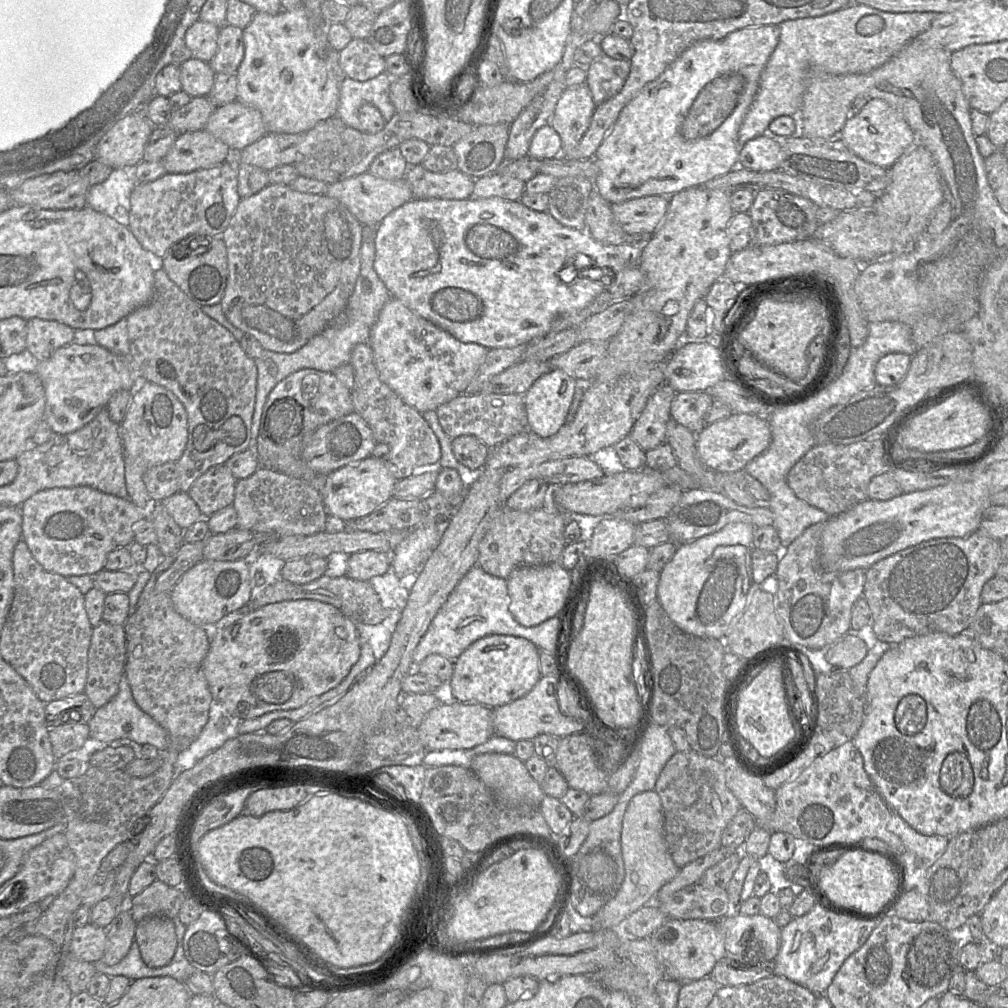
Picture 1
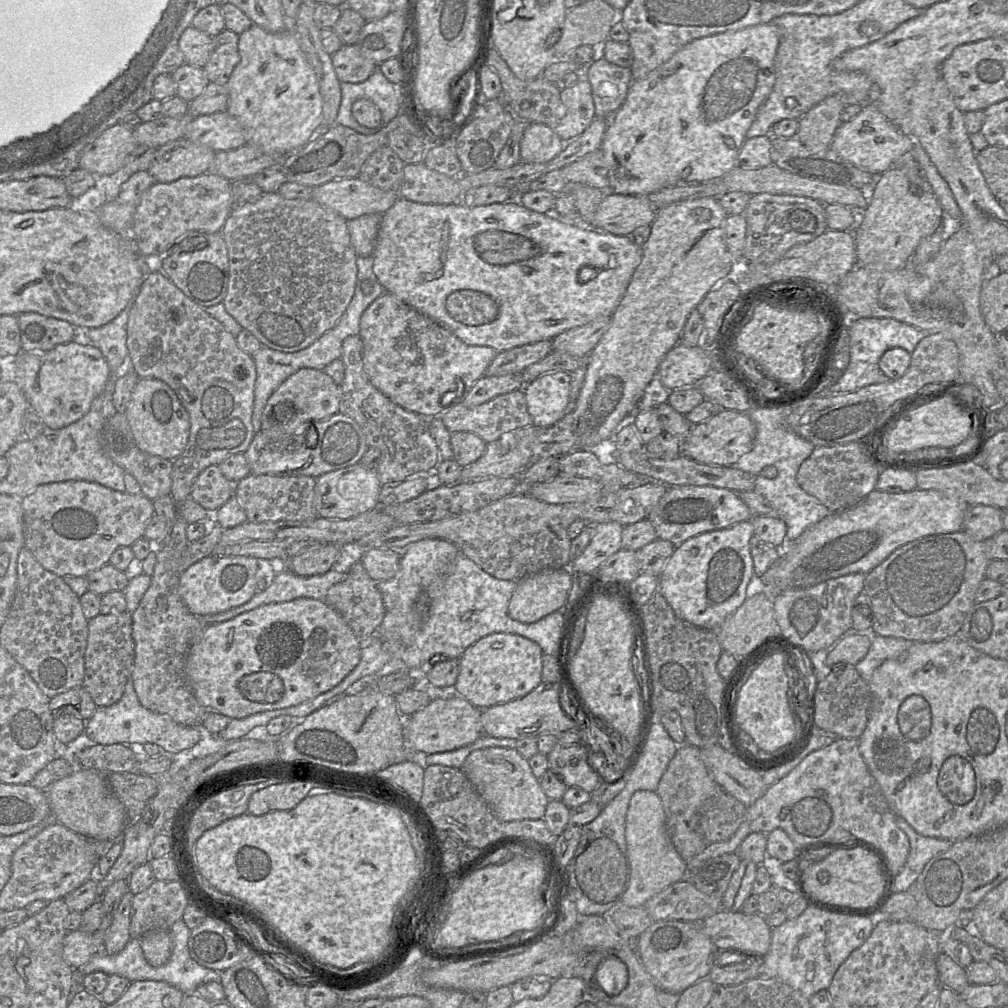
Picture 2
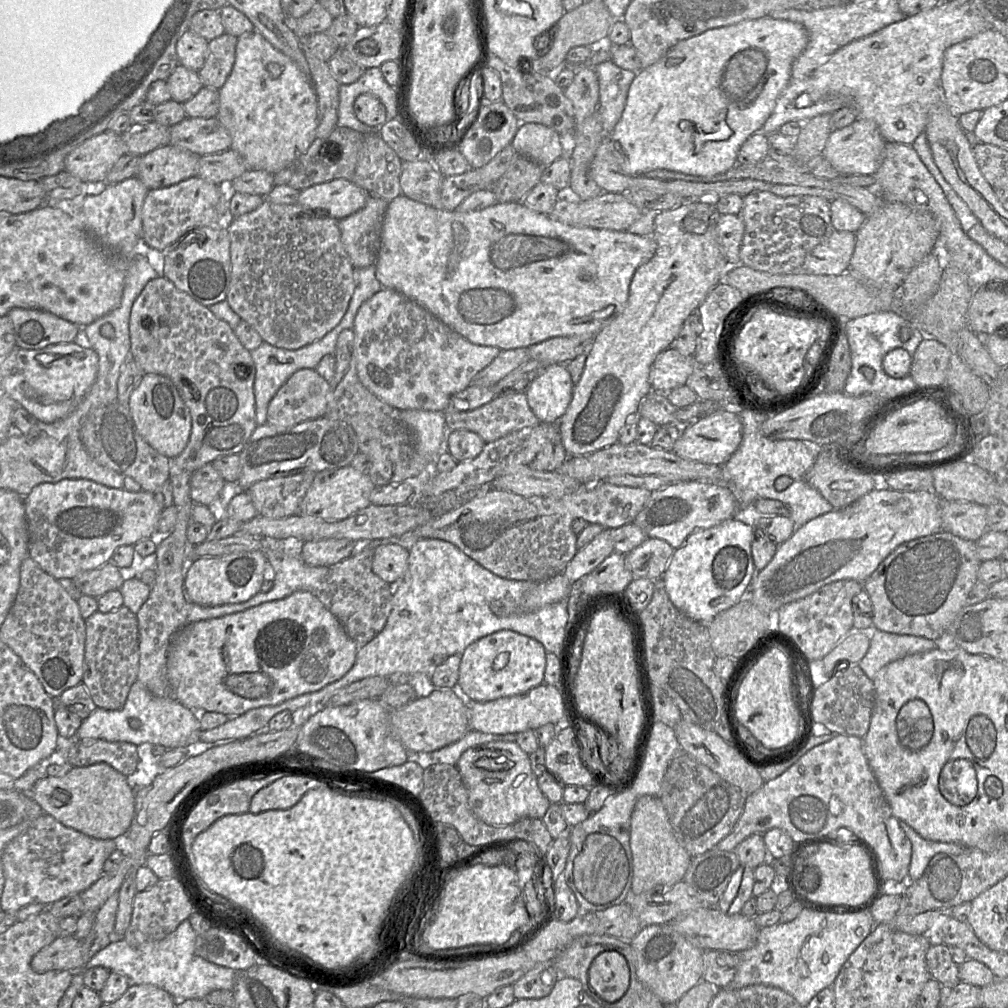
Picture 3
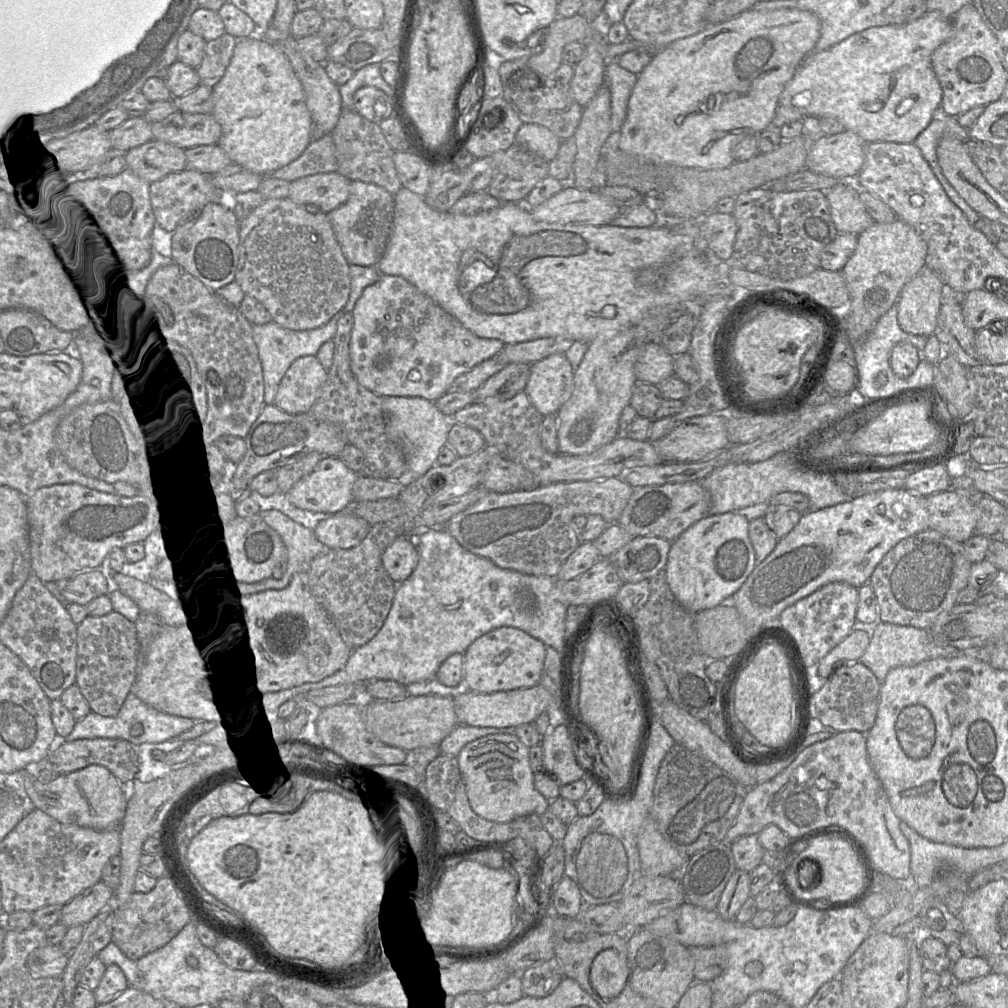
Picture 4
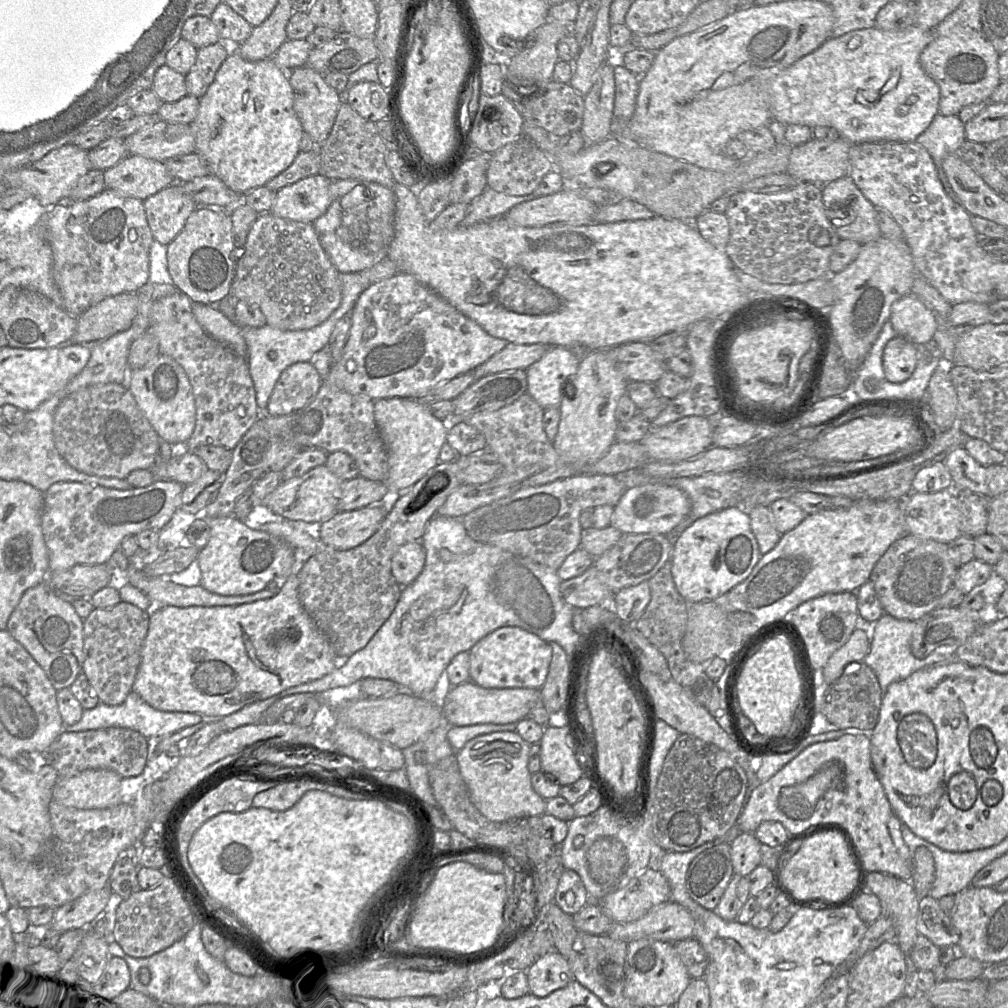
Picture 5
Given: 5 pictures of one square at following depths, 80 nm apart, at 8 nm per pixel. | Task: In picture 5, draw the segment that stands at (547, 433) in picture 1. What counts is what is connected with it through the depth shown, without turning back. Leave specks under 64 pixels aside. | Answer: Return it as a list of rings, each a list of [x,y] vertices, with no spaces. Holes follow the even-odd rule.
[[[552,347],[527,370],[527,393],[544,410],[558,407],[564,389],[578,370],[578,359],[570,348]]]

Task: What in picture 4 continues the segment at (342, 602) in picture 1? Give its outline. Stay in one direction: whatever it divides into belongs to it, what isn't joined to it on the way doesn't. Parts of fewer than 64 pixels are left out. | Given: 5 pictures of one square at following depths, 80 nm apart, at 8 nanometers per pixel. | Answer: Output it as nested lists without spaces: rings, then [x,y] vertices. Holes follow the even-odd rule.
[[[285,514],[284,517],[264,517],[264,520],[260,520],[259,516],[257,515],[257,520],[254,525],[252,525],[248,531],[243,532],[252,532],[252,533],[260,533],[260,534],[267,534],[269,537],[280,537],[281,542],[285,548],[285,561],[278,567],[276,567],[273,571],[273,574],[270,578],[263,580],[257,585],[257,592],[262,592],[264,590],[282,590],[284,589],[289,582],[291,581],[292,577],[298,573],[308,573],[309,567],[311,562],[319,555],[330,551],[325,545],[320,543],[313,531],[303,527],[301,524],[298,524],[292,519],[288,518]]]

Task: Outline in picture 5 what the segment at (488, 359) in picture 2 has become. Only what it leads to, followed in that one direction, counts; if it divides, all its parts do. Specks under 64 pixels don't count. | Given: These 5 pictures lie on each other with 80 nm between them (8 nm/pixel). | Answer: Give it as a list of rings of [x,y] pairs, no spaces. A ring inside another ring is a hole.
[[[398,273],[395,276],[383,279],[366,288],[358,297],[353,309],[351,310],[352,326],[350,328],[347,343],[341,360],[331,365],[329,373],[323,378],[340,390],[351,394],[366,395],[374,401],[385,398],[419,398],[431,391],[433,388],[445,383],[461,374],[474,370],[492,356],[501,351],[509,342],[505,339],[496,338],[489,335],[474,320],[465,316],[438,293],[421,283],[416,277],[407,273]]]

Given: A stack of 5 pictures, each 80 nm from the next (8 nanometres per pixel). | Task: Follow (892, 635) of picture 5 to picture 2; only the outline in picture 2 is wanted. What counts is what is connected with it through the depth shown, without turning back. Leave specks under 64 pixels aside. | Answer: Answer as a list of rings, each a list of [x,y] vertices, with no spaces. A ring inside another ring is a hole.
[[[875,635],[867,654],[854,666],[864,681],[869,682],[875,669],[885,660],[905,655],[912,643],[903,638]]]

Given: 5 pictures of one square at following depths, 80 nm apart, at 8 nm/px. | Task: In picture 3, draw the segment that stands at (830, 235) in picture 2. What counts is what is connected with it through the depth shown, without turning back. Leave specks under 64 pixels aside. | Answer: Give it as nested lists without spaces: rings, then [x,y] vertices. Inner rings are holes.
[[[834,231],[826,242],[807,253],[802,264],[802,273],[841,275],[848,271],[854,247],[854,233]]]

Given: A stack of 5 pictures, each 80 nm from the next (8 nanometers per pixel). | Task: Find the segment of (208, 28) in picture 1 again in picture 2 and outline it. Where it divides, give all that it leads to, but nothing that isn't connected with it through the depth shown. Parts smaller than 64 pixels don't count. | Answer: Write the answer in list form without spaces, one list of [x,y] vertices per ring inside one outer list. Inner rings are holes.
[[[187,28],[179,40],[181,52],[185,57],[185,64],[204,68],[211,56],[213,37],[196,28]]]

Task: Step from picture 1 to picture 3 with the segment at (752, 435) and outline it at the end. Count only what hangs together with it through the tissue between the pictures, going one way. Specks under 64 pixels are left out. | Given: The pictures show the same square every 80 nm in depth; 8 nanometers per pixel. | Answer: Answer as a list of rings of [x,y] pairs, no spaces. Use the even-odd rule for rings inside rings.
[[[719,409],[683,426],[681,436],[672,451],[685,459],[705,464],[723,465],[738,449],[743,436],[743,425],[737,413]]]

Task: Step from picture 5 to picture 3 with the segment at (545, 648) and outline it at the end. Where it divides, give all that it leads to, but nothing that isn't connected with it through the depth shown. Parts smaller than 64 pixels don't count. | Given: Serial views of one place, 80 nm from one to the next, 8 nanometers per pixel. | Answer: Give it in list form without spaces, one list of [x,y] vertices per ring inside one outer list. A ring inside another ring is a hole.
[[[504,629],[469,644],[460,658],[458,686],[467,701],[487,702],[523,694],[543,683],[546,651],[529,636]]]

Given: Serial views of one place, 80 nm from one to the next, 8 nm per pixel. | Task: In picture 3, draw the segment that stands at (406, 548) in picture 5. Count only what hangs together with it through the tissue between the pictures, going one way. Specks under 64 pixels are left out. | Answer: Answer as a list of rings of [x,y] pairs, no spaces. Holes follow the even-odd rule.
[[[398,544],[376,546],[372,562],[373,572],[388,584],[400,580],[407,571],[409,551]]]

